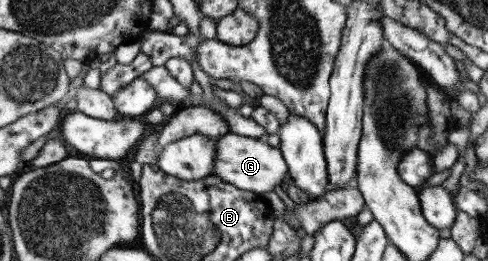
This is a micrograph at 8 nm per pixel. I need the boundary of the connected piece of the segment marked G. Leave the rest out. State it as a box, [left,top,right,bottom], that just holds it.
[212,131,289,194]

